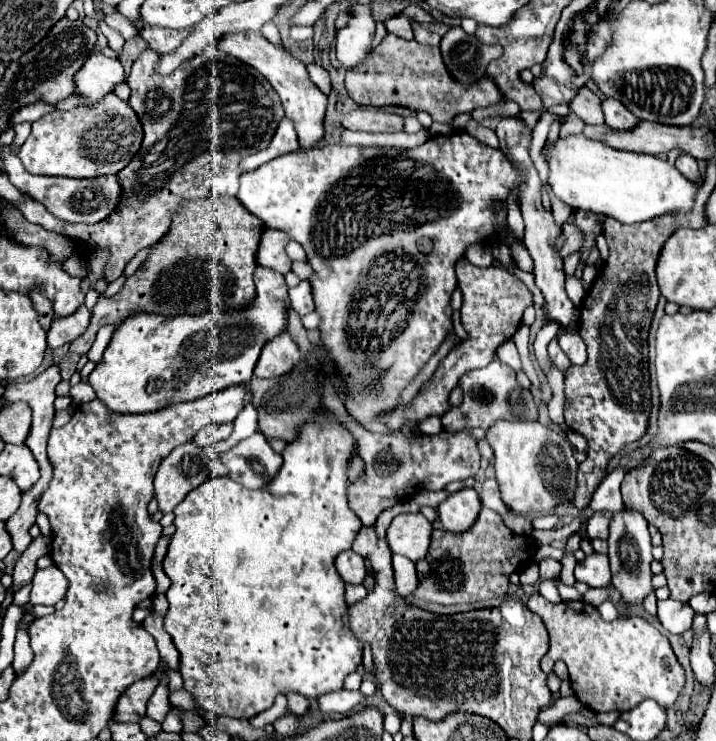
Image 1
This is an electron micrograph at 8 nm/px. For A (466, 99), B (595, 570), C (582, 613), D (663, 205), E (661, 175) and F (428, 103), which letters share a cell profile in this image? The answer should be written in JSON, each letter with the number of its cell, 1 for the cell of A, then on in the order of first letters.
{"A":1,"B":2,"C":3,"D":4,"E":4,"F":1}

